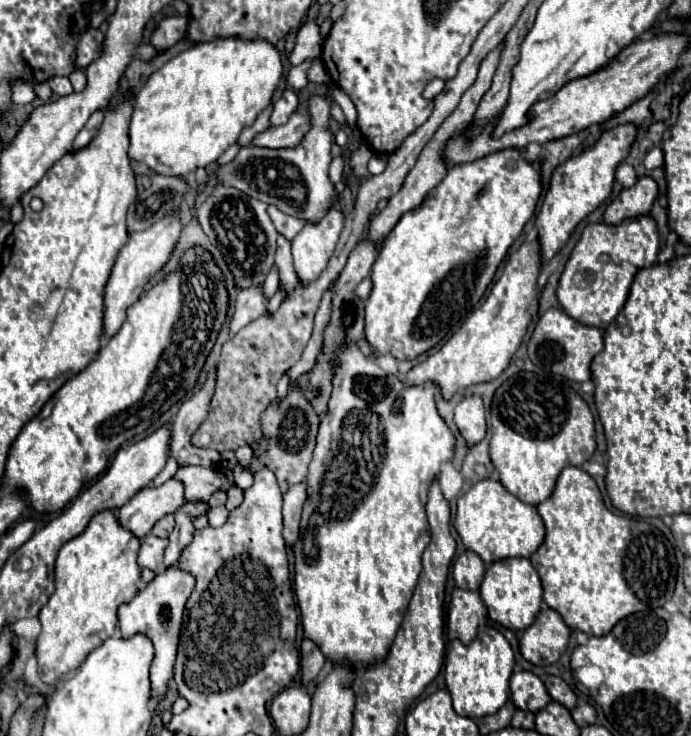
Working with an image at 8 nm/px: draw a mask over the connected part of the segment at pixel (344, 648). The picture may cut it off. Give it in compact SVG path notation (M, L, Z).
M347 342L339 348L331 382L333 382L333 392L331 392L331 400L329 400L329 410L323 416L323 422L319 426L317 446L313 452L313 460L309 464L307 502L303 506L303 516L301 516L301 534L299 534L297 544L293 546L295 594L299 600L299 608L301 608L305 638L317 642L317 646L321 646L321 650L325 650L325 656L329 660L341 662L341 658L345 658L345 662L353 662L353 666L357 666L357 664L373 664L373 662L379 662L381 658L385 658L385 654L389 652L389 646L403 622L403 614L409 606L413 588L415 588L419 572L421 572L421 554L431 540L427 512L425 512L427 492L429 492L431 482L439 476L441 464L451 462L453 452L455 452L455 436L437 412L433 382L425 382L419 386L407 386L397 376L383 372L373 360L363 356L357 342Z

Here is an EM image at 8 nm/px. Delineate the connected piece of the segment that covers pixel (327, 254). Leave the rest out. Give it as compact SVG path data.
M331 208L319 224L305 224L303 230L291 240L295 272L303 286L321 276L329 258L333 256L341 230L343 214L337 208Z

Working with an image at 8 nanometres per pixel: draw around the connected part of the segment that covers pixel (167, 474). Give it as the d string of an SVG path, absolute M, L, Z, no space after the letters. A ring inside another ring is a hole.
M171 456L171 458L167 460L167 464L165 464L165 468L161 470L161 474L159 474L159 476L157 476L155 480L153 480L153 484L155 484L155 486L159 486L161 482L165 482L165 480L169 480L169 478L171 478L171 476L173 476L173 474L177 472L177 468L179 468L179 464L177 464L177 460L175 460L175 458Z

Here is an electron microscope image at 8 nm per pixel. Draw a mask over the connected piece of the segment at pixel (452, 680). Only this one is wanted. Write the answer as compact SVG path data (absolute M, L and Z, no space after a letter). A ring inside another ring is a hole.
M481 626L477 638L467 646L461 640L453 640L445 658L445 682L453 698L457 714L467 718L481 718L495 714L509 700L509 676L513 672L515 654L509 640L491 626Z

